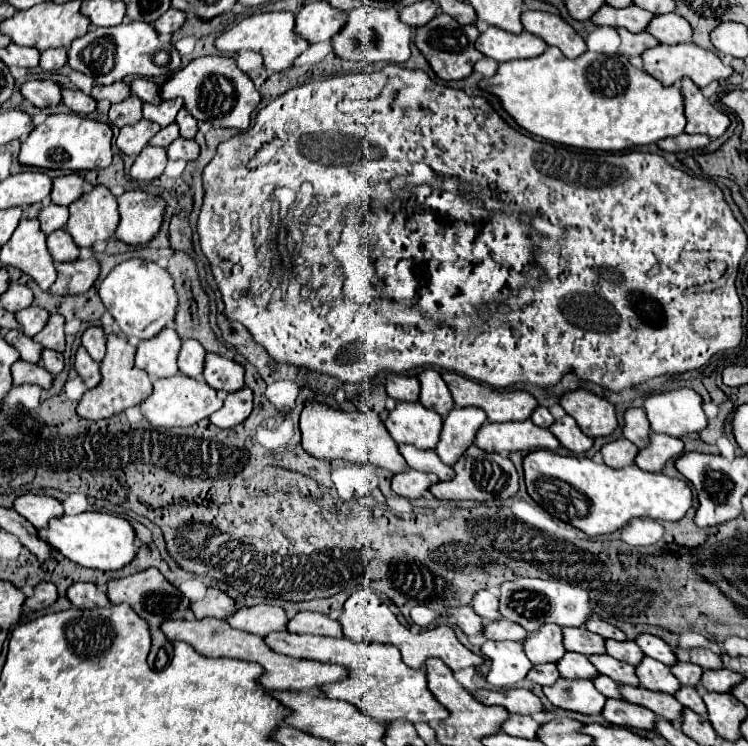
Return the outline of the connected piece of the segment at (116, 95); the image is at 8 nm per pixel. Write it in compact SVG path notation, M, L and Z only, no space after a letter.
M123 81L113 83L113 85L107 85L107 87L99 87L99 85L97 85L97 87L93 87L93 91L91 91L91 97L93 97L95 101L107 99L107 101L111 101L111 103L125 101L129 95L131 95L131 89L129 89L129 85L125 85Z

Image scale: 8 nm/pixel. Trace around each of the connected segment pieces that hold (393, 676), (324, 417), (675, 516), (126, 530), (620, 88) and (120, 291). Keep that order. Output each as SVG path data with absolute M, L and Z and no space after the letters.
M289 631L269 633L265 637L265 643L275 653L283 653L289 657L343 665L347 669L347 677L343 681L337 681L335 685L327 685L327 689L321 689L321 693L329 699L341 699L355 705L373 721L385 723L393 719L407 719L411 723L417 721L429 723L447 717L447 709L427 689L425 669L415 671L407 667L401 661L399 649L393 645L383 645L377 641L355 643L345 637L335 639L335 637L319 637L319 635L295 635Z
M307 401L301 413L301 433L303 449L317 459L343 459L349 463L369 461L371 465L379 465L391 473L401 473L407 469L399 447L375 411L341 411L325 403Z
M539 449L525 455L523 471L525 471L527 493L537 505L541 505L547 513L557 517L559 521L565 521L591 537L613 533L635 517L649 517L657 521L679 521L691 507L691 489L685 481L667 477L665 473L647 473L637 465L611 469L605 463L595 463L593 459L587 457L563 457L553 451Z
M85 511L79 515L55 517L49 521L47 529L37 529L37 537L45 541L49 547L53 547L57 553L61 553L63 557L71 559L73 563L91 567L91 569L101 569L101 571L121 569L137 553L133 545L135 531L131 523L123 517L99 513L99 511Z
M547 47L545 53L541 53L535 59L499 63L499 69L493 77L479 81L479 89L495 95L501 101L503 109L513 117L513 121L521 129L541 139L577 149L591 149L597 152L621 151L627 147L657 143L663 137L681 135L685 129L681 89L675 85L665 87L655 77L633 67L623 55L587 51L577 59L567 59L557 47Z
M129 259L119 263L101 283L99 297L107 311L113 315L115 323L121 327L121 331L127 337L135 337L139 341L159 335L175 319L179 307L173 277L157 263L143 259Z

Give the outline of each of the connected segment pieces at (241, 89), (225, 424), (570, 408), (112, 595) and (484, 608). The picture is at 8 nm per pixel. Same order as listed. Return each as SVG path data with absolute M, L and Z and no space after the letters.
M197 57L187 67L179 69L161 87L161 99L169 101L181 97L185 109L197 119L207 121L213 127L233 127L247 131L251 125L251 113L259 105L261 97L253 81L237 67L233 57Z
M241 389L235 393L229 393L223 407L209 417L209 421L221 429L231 429L239 423L243 423L253 411L253 391Z
M575 389L565 393L559 403L577 421L579 429L589 437L609 435L617 427L615 407L595 393Z
M145 569L145 571L139 571L135 575L127 575L127 577L121 577L121 579L111 579L107 583L107 597L111 603L129 603L133 607L133 611L147 621L149 629L151 629L151 635L153 635L153 651L159 651L161 647L169 647L165 643L165 637L159 629L161 621L165 619L183 619L187 609L189 609L189 599L183 597L157 569Z
M479 591L479 593L473 597L473 609L475 609L475 613L481 615L487 623L501 619L499 599L497 599L495 595L491 595L489 591Z

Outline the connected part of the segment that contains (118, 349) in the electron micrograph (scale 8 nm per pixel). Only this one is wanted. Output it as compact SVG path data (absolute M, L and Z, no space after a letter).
M109 335L107 337L107 355L101 361L101 383L95 389L89 389L83 399L79 401L77 413L79 417L90 420L107 419L115 413L125 411L127 407L139 405L143 399L147 399L151 395L153 383L149 381L147 373L143 373L139 367L135 367L135 347L119 337L119 335Z

